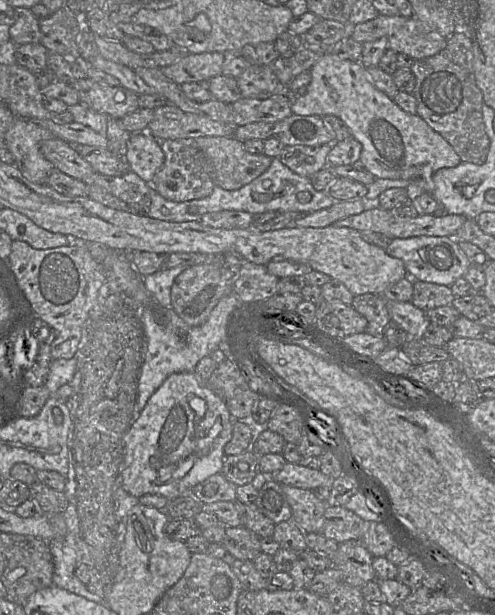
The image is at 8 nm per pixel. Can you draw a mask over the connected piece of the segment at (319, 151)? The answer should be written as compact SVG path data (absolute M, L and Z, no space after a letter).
M331 145L285 146L279 158L296 174L310 178L328 166L327 156L330 150Z

